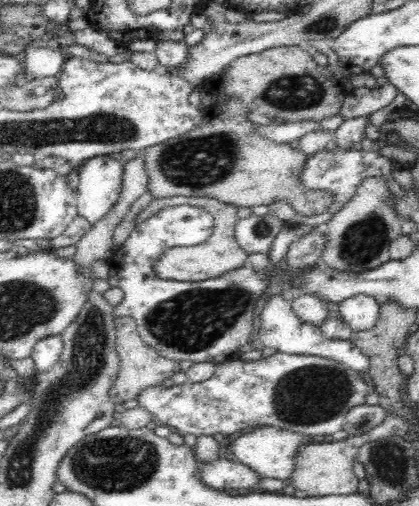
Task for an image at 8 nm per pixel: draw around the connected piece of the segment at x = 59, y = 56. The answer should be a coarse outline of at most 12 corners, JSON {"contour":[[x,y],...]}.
{"contour":[[29,46],[26,82],[55,77],[66,60],[60,48]]}

